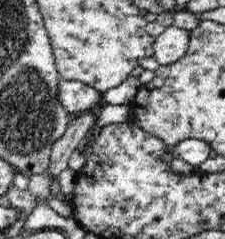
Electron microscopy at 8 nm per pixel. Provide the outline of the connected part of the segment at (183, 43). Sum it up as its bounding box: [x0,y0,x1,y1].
[153,26,190,65]

